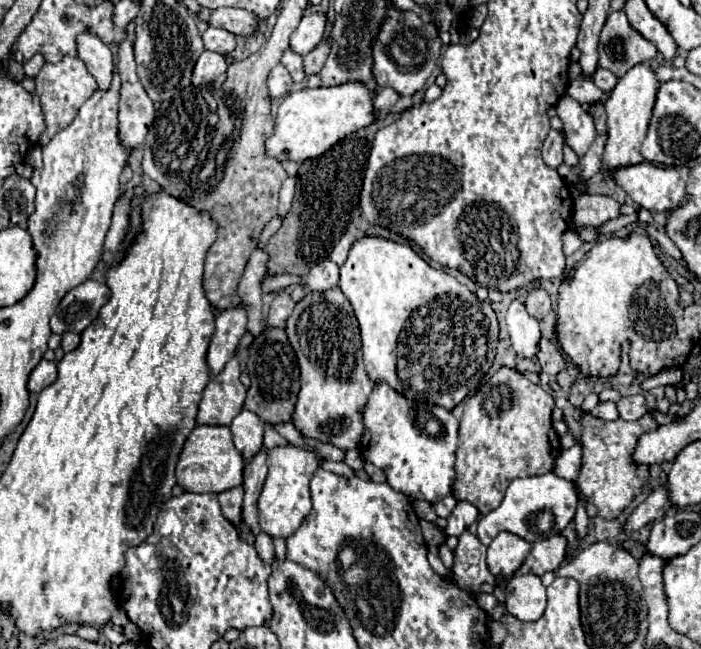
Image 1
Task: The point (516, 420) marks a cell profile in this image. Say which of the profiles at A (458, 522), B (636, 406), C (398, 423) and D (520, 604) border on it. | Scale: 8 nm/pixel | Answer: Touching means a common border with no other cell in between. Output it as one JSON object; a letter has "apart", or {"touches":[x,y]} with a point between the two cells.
{"A":{"touches":[472,505]},"B":"apart","C":{"touches":[455,457]},"D":"apart"}

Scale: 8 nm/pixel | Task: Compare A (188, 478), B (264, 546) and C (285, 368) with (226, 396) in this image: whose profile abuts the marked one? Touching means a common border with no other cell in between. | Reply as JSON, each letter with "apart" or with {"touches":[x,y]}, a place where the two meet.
{"A":{"touches":[214,425]},"B":"apart","C":{"touches":[245,398]}}

